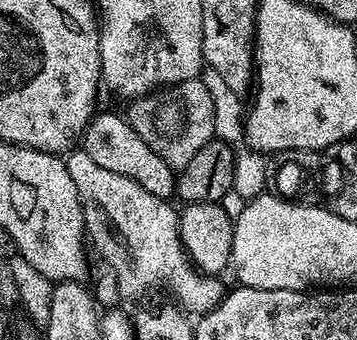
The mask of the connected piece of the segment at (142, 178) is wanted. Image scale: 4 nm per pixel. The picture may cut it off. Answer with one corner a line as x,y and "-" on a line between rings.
95,113
82,134
80,148
88,152
89,158
100,164
100,168
108,168
119,176
128,176
128,180
136,180
144,192
152,192
152,196
167,200
175,197
175,167
169,166
160,156
156,156
156,152
152,152
152,148
148,148
148,144
144,144
142,137
130,127
123,115
121,118
118,114

